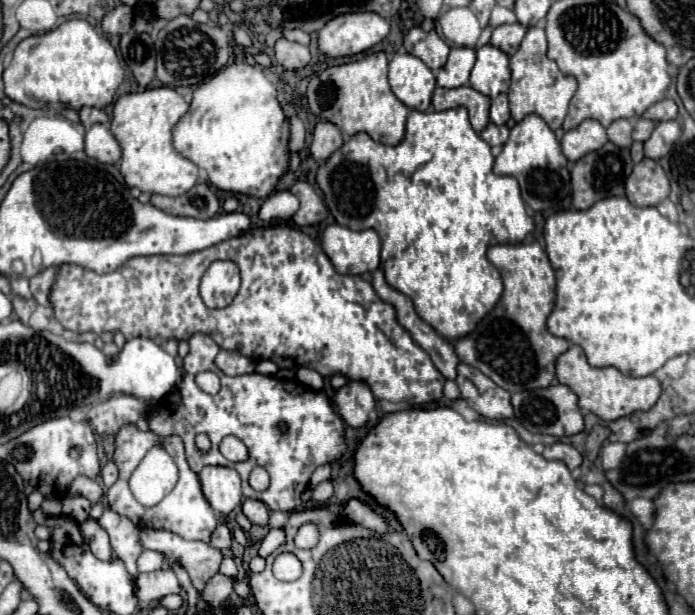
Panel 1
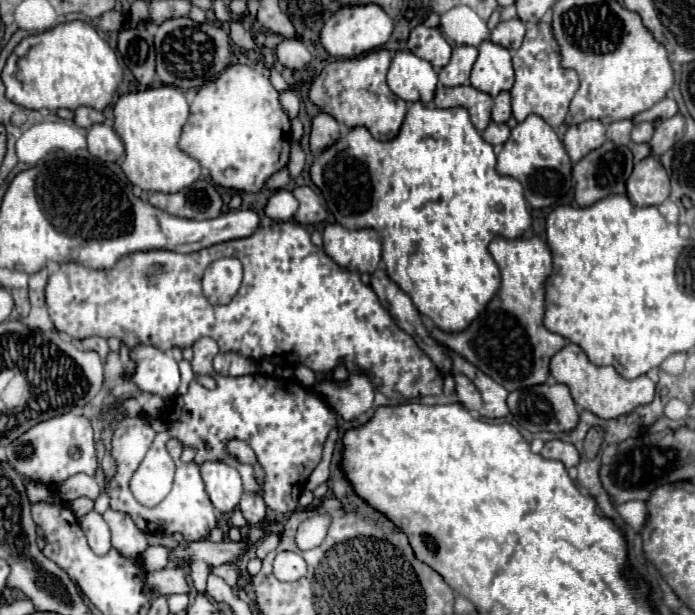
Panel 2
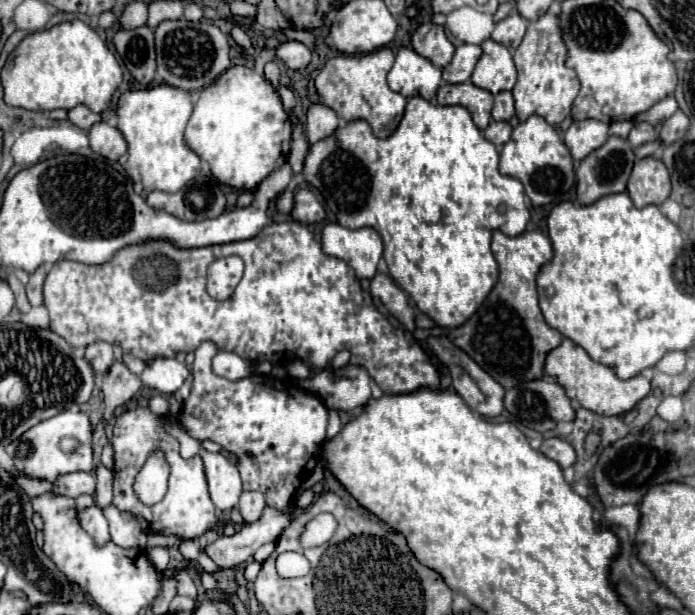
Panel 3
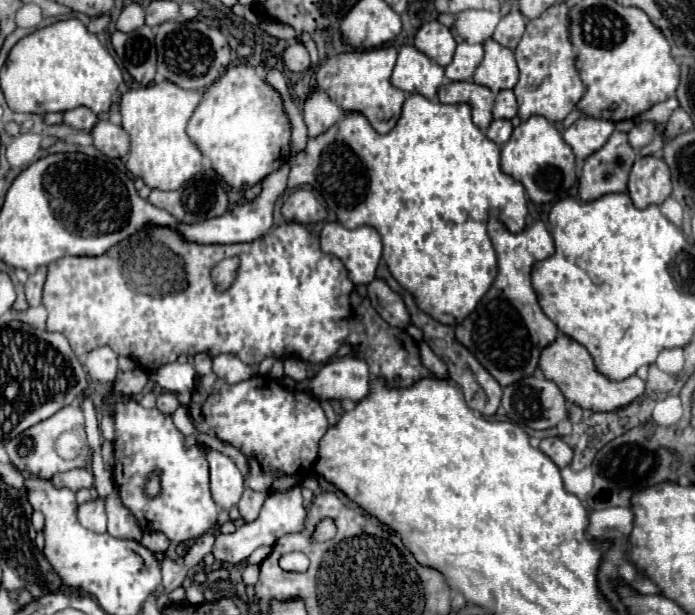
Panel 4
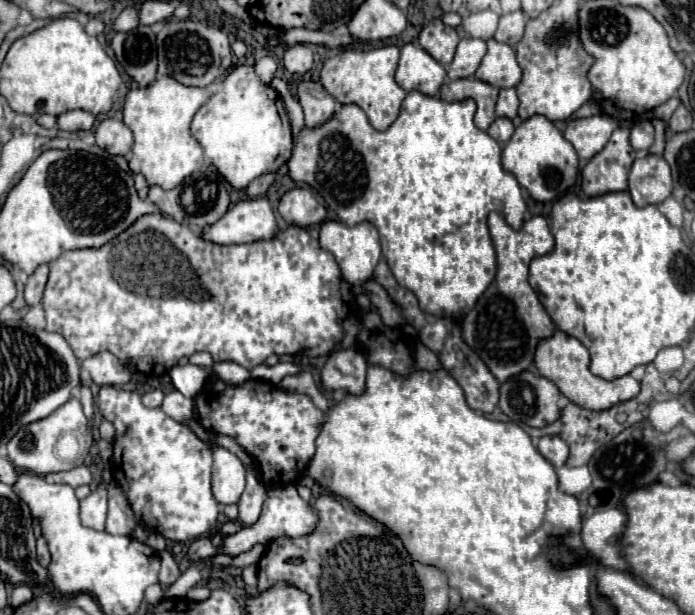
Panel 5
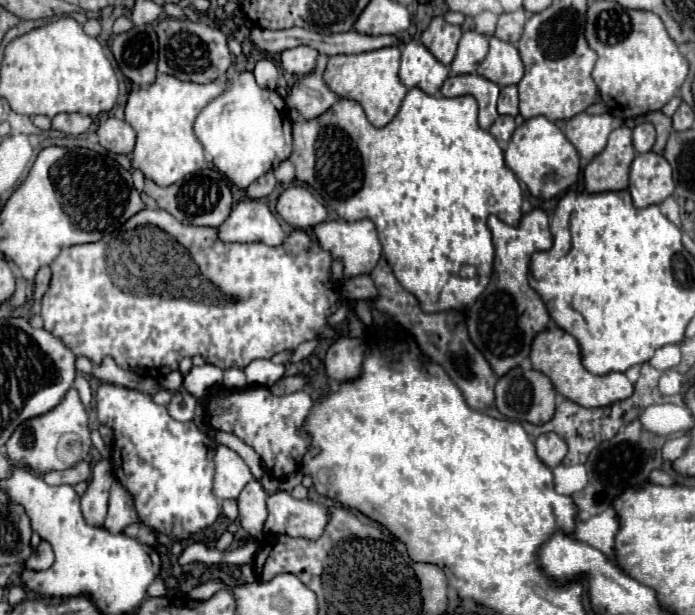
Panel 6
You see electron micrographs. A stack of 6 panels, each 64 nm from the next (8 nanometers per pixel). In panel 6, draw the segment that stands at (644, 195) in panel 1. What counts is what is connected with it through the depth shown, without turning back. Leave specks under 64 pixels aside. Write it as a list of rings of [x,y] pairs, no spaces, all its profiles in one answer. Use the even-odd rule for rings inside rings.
[[[654,152],[638,154],[632,162],[628,190],[636,208],[664,202],[674,192],[672,168],[664,156]]]

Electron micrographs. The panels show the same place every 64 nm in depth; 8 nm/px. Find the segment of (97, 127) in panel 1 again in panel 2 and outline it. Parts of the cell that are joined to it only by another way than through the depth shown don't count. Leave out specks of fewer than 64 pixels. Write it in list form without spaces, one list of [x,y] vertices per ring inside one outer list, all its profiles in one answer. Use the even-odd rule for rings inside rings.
[[[94,124],[88,130],[88,152],[104,162],[118,162],[124,154],[124,144],[118,134],[106,124]]]

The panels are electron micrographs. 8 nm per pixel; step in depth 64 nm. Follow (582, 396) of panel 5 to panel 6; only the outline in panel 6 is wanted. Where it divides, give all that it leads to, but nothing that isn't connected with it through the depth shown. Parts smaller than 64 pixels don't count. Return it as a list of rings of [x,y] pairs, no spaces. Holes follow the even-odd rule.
[[[550,326],[548,330],[540,332],[540,336],[536,336],[536,340],[532,342],[530,360],[538,372],[546,374],[552,380],[554,388],[564,398],[568,398],[568,400],[572,400],[584,408],[610,406],[614,402],[630,398],[634,392],[634,384],[626,378],[626,374],[618,374],[618,372],[612,372],[608,376],[590,374],[582,364],[582,348],[580,348],[578,340],[572,334],[556,328],[556,326]]]

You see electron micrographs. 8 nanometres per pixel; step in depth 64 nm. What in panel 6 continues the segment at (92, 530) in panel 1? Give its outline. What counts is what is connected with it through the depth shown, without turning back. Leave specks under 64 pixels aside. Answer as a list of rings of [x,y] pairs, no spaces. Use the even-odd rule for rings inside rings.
[[[102,460],[92,470],[92,480],[88,484],[88,492],[82,496],[82,514],[84,520],[92,526],[102,526],[108,510],[108,490],[114,480],[112,466],[108,460]]]

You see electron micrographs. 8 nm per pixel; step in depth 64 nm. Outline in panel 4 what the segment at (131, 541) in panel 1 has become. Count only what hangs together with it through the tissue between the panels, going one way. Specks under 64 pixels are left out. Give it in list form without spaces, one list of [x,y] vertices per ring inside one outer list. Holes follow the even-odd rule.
[[[116,492],[106,500],[106,516],[108,516],[108,534],[120,540],[136,540],[141,542],[143,530],[136,518],[120,504],[120,498]]]

